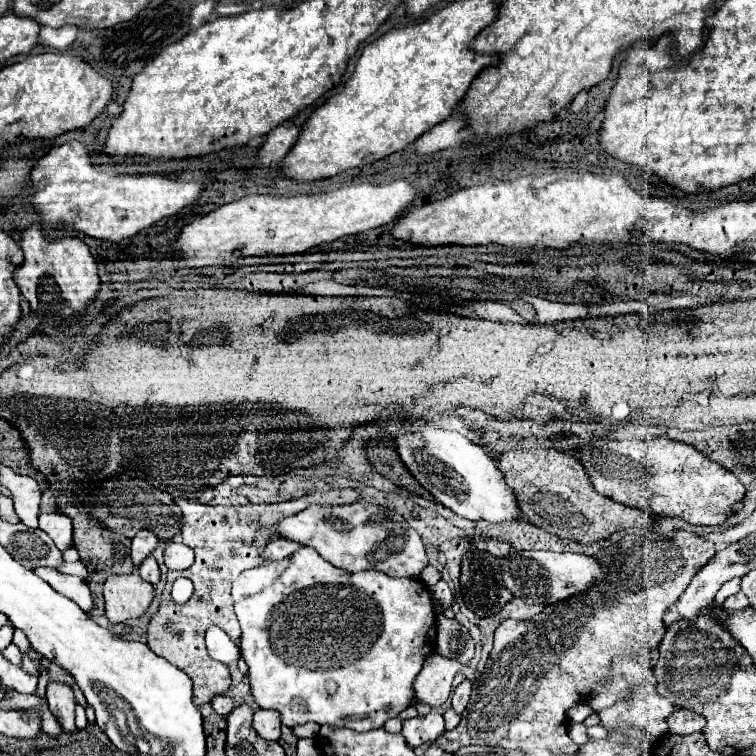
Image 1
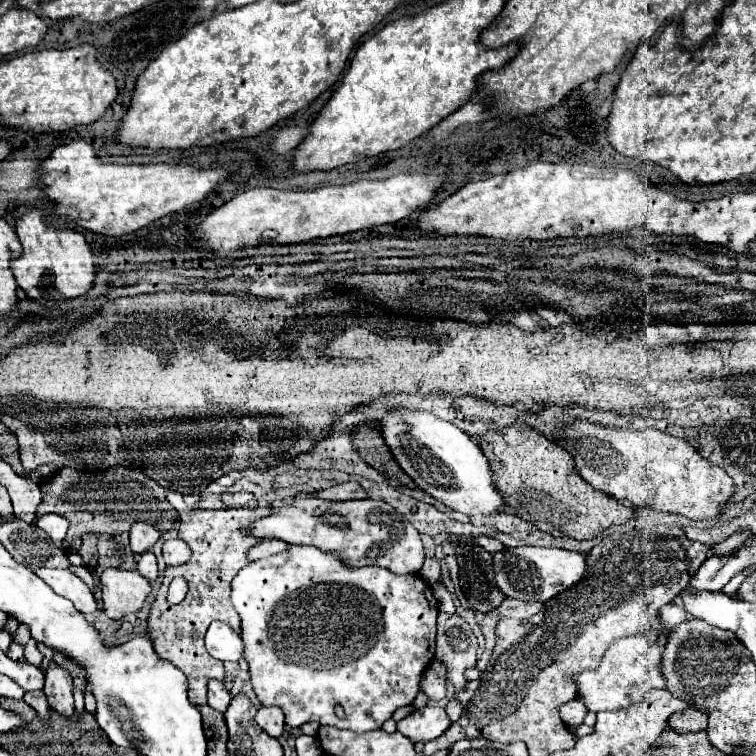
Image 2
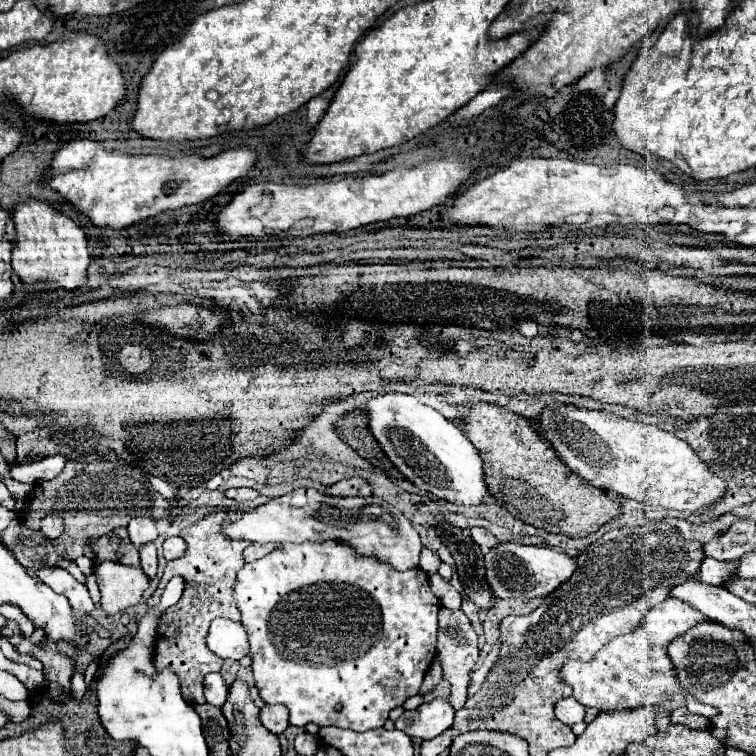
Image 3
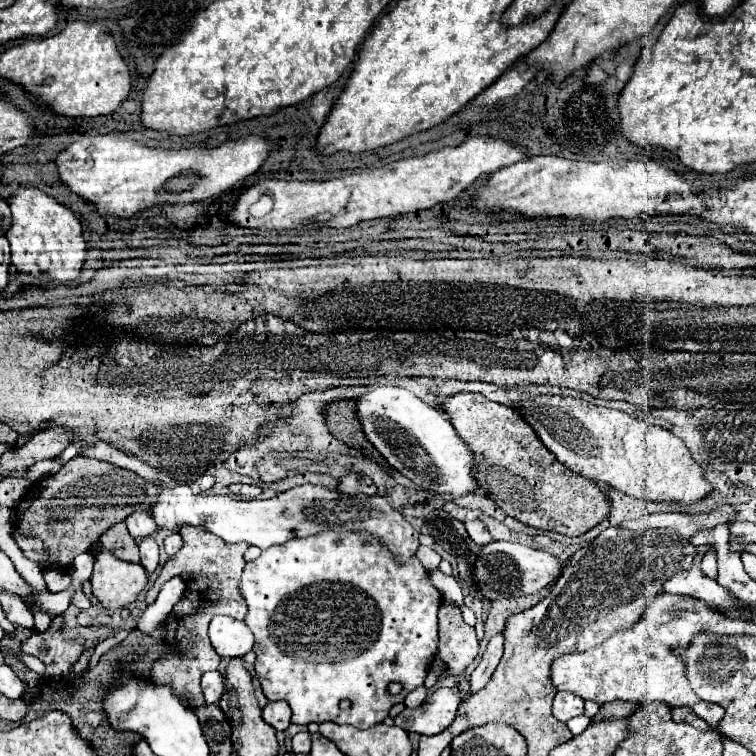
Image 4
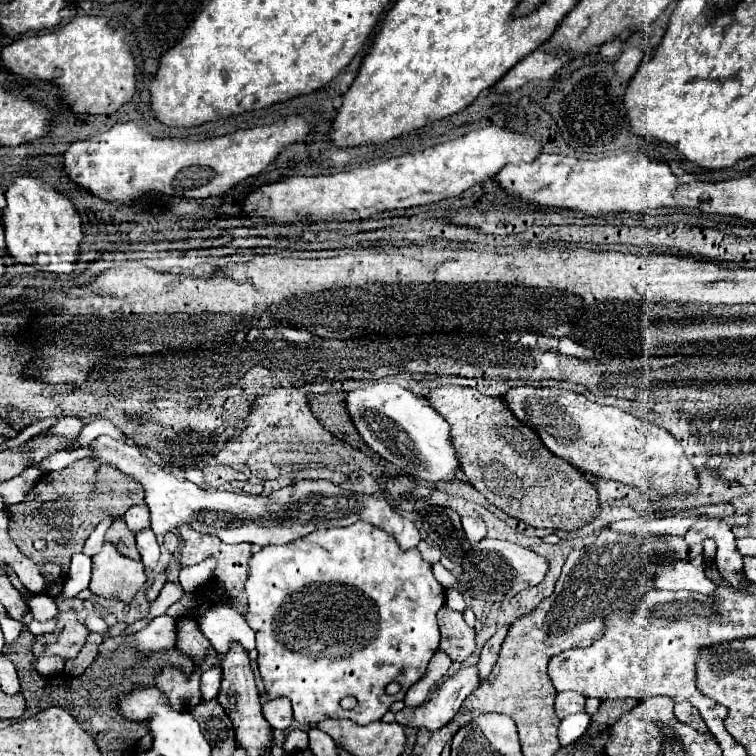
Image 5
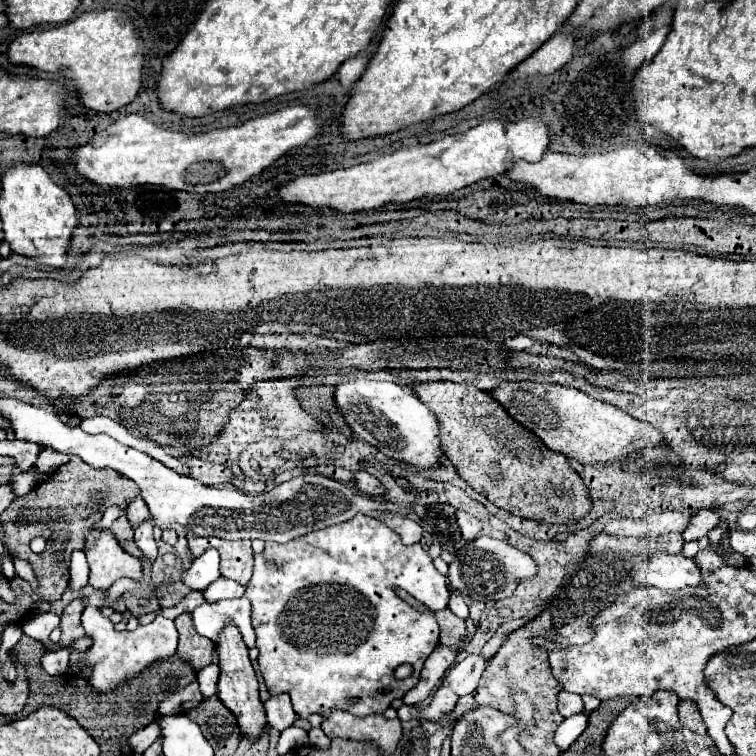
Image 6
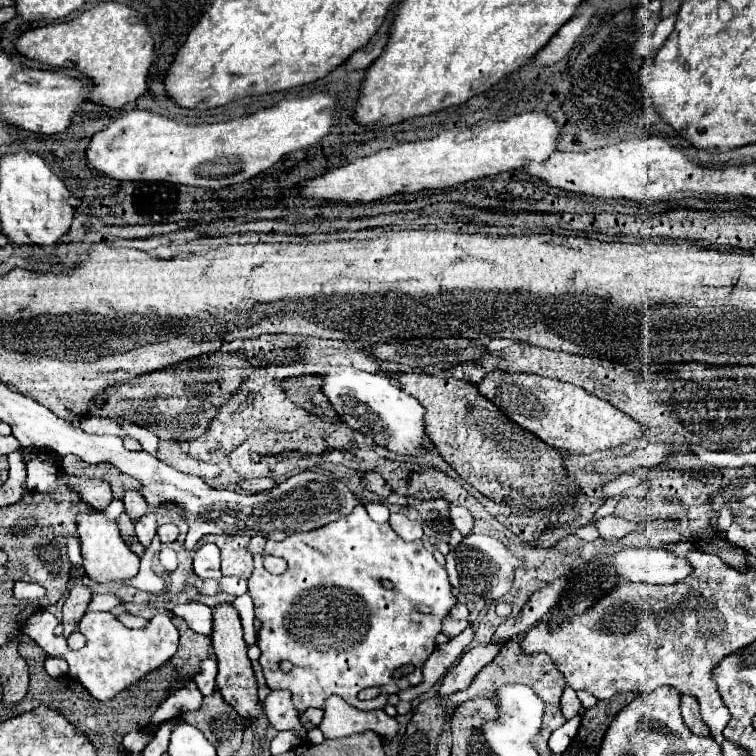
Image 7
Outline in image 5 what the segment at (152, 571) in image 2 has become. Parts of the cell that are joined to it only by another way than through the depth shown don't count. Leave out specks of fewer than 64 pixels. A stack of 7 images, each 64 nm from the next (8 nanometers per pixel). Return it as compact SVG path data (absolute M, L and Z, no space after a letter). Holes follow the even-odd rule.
M144 528L144 532L136 534L136 544L138 544L138 552L142 556L142 562L146 568L154 568L160 556L160 548L156 542L156 536L152 534L150 528Z

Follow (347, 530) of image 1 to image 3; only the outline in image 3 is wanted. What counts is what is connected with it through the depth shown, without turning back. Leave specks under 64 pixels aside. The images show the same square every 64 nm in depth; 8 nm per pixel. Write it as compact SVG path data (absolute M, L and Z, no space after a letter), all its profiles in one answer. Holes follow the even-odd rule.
M298 488L254 508L226 510L222 506L216 506L214 512L236 514L234 520L226 520L222 524L222 532L230 540L246 540L254 544L286 544L332 538L340 542L350 542L360 554L372 554L392 564L392 568L396 570L418 566L418 554L422 550L420 536L410 520L398 508L378 496L336 498L314 488Z

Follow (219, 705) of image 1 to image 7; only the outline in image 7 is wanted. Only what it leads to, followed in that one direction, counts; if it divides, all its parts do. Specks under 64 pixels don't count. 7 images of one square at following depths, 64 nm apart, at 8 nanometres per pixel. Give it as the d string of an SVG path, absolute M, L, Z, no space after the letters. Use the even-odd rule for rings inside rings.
M208 658L208 660L200 662L200 672L194 676L194 682L204 696L208 696L216 690L216 672L218 670L216 670L216 660L214 658Z

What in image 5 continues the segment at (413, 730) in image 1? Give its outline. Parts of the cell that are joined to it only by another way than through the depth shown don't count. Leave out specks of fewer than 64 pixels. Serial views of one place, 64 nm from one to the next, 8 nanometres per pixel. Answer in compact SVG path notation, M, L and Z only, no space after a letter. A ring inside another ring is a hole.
M462 664L462 668L444 680L420 708L402 708L396 714L396 722L402 726L424 726L428 730L438 730L454 718L464 698L472 694L478 684L480 676L476 664Z

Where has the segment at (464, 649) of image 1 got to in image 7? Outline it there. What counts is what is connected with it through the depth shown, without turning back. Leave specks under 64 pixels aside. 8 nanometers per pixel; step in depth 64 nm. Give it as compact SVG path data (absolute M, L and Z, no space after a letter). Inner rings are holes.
M446 616L444 622L442 622L442 632L448 634L450 638L454 638L454 636L458 636L458 634L460 634L464 628L468 628L468 626L470 626L468 620L452 620L450 616Z

